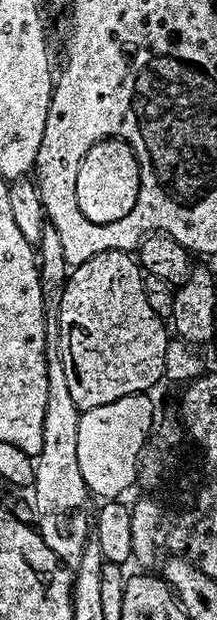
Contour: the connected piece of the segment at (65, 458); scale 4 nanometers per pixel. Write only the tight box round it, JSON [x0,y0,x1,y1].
[30,226,90,565]

